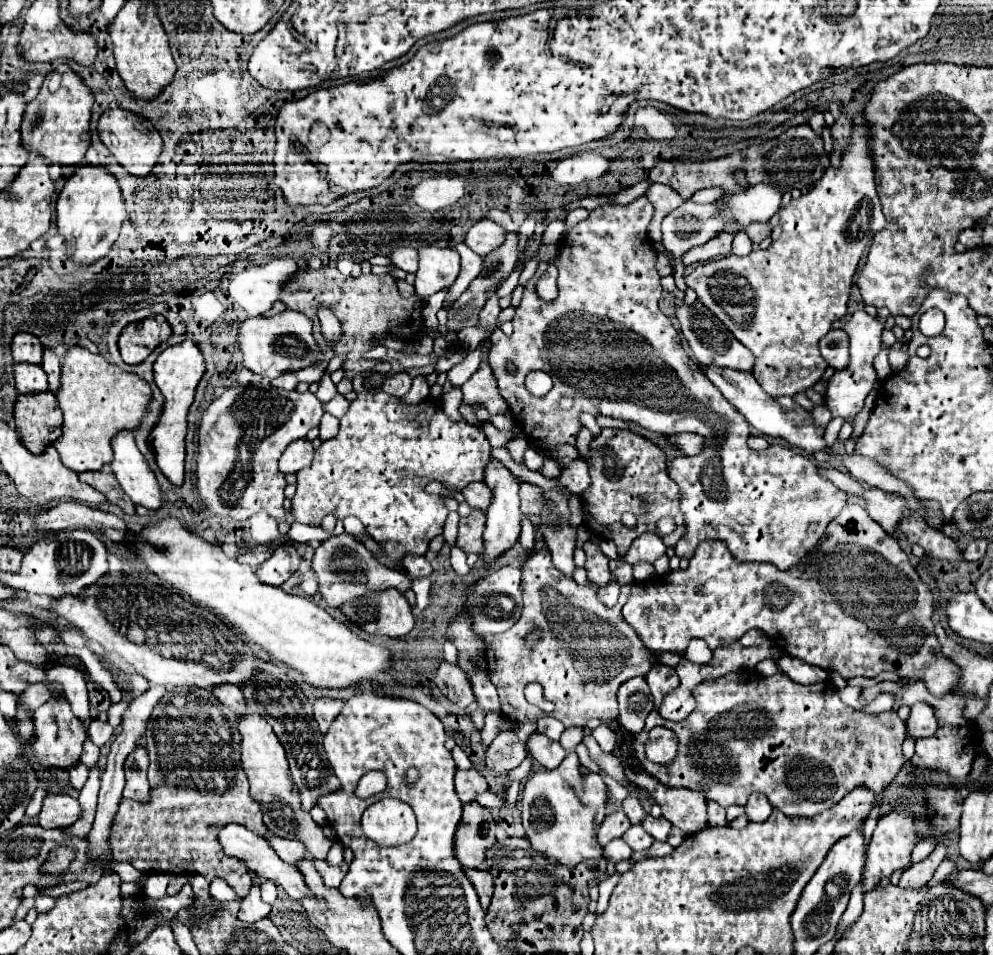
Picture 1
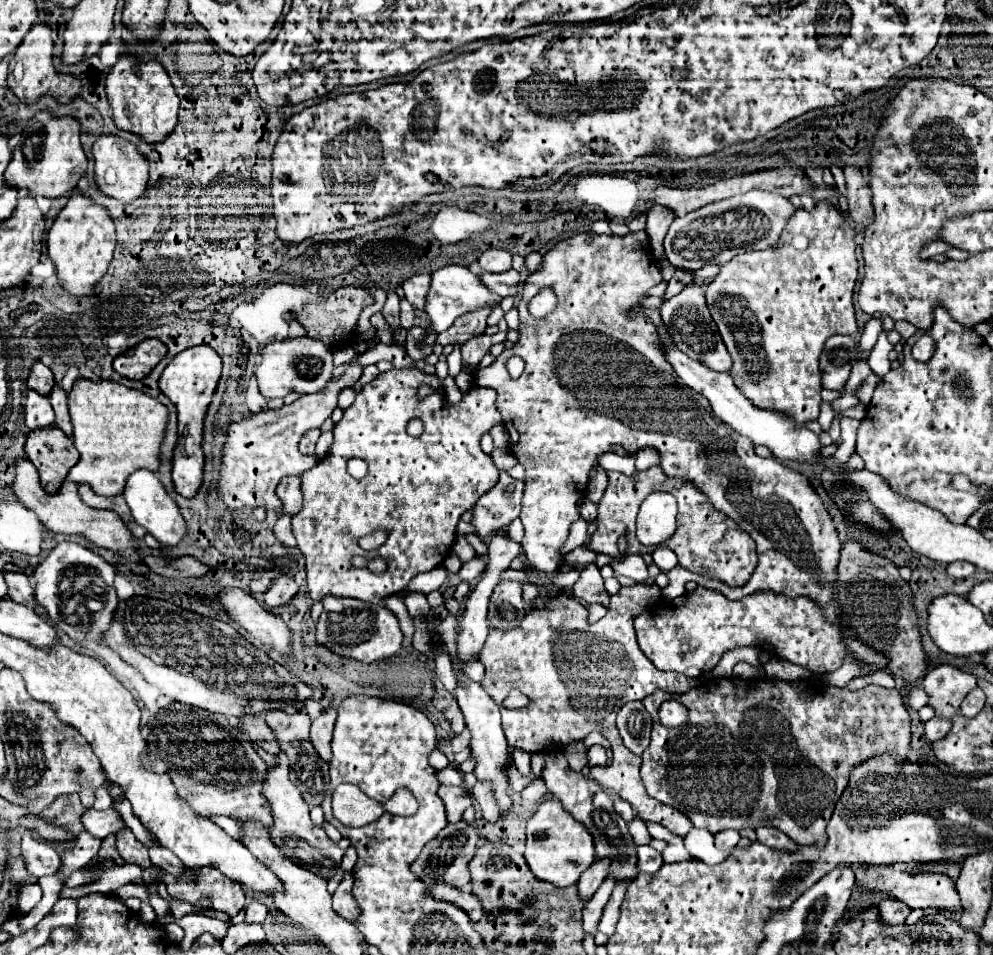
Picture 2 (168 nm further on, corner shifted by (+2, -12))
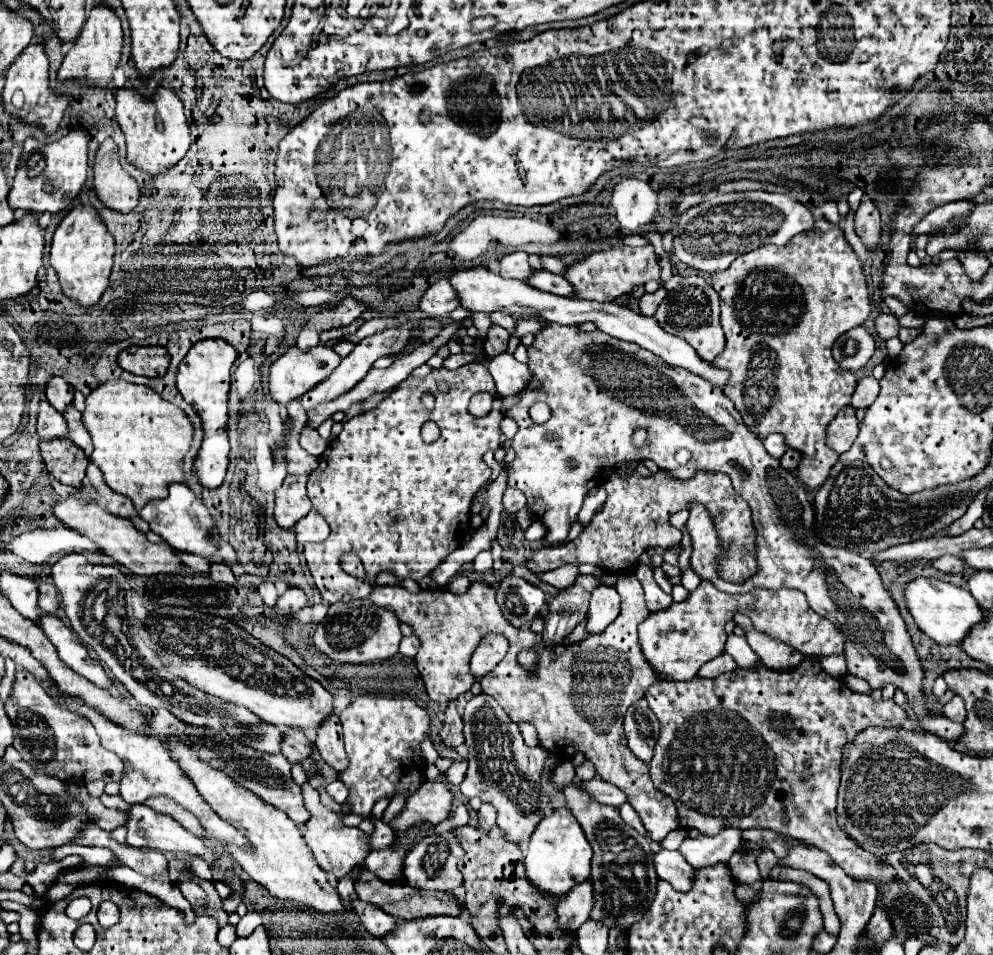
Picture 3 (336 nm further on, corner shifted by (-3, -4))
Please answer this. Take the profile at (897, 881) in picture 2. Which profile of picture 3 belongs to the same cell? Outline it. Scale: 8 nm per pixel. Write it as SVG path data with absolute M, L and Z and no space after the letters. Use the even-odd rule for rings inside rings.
M810 656L800 666L792 668L792 670L772 670L764 664L756 664L756 666L750 666L750 668L738 668L734 672L720 674L718 678L712 678L712 680L696 676L688 682L656 682L656 684L652 684L644 698L648 700L652 712L656 714L656 718L660 722L660 740L654 748L654 758L650 762L650 778L656 786L656 790L664 792L666 796L670 796L674 800L676 810L678 810L680 828L694 828L694 830L698 830L700 834L706 834L706 836L714 836L724 828L740 828L740 830L744 830L744 828L768 828L768 830L786 834L790 838L802 840L806 844L812 844L812 846L828 852L830 858L838 866L842 866L850 876L854 876L856 880L870 880L874 884L888 884L888 882L894 880L894 868L886 866L886 864L880 864L876 856L862 850L838 826L838 822L836 822L836 794L838 794L838 782L840 782L840 758L842 758L844 744L854 740L854 736L868 726L902 726L904 720L906 720L906 714L900 706L894 704L894 700L882 700L882 698L872 700L866 694L852 692L846 686L844 680L826 674L820 664L816 666L816 662L818 662L818 656Z

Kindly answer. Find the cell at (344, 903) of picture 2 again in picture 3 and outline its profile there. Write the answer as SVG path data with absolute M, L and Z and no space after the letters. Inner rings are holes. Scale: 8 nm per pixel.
M354 900L352 906L354 906L354 912L358 914L358 918L362 920L364 928L376 938L388 936L388 932L392 932L392 928L396 926L392 916L388 916L386 912L382 912L380 908L376 908L372 904L364 904L362 900Z

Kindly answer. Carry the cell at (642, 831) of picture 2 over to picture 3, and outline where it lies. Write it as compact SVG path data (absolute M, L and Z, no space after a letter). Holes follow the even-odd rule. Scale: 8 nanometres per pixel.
M624 802L622 806L618 806L616 808L618 812L620 812L620 816L622 816L622 820L628 824L628 826L632 826L634 830L638 830L640 834L646 834L646 830L644 830L644 824L640 822L640 818L638 818L638 814L634 812L634 808L628 804L628 802Z

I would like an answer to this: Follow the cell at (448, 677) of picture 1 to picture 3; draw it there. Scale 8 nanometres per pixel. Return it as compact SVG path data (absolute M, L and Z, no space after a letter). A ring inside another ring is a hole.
M450 702L444 714L446 714L446 720L442 724L439 735L446 746L456 748L456 746L460 746L464 742L464 724L458 710L456 710L456 702Z

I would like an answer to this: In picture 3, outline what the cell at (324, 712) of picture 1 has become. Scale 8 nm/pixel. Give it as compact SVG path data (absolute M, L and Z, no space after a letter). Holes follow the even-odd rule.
M336 714L324 720L324 724L316 732L316 748L324 762L332 766L338 772L344 772L348 766L348 756L344 752L344 742L342 742L342 724Z

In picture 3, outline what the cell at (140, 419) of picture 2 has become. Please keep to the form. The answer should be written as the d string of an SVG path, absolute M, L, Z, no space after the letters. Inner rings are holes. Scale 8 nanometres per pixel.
M108 380L106 384L90 392L90 396L86 398L86 410L82 414L82 422L94 442L94 452L90 460L102 470L106 484L114 492L128 496L134 502L136 510L140 510L150 500L168 496L168 484L176 484L176 482L186 484L182 464L186 452L192 446L194 426L182 408L162 400L162 396L156 394L154 390L146 386L130 384L126 380Z

